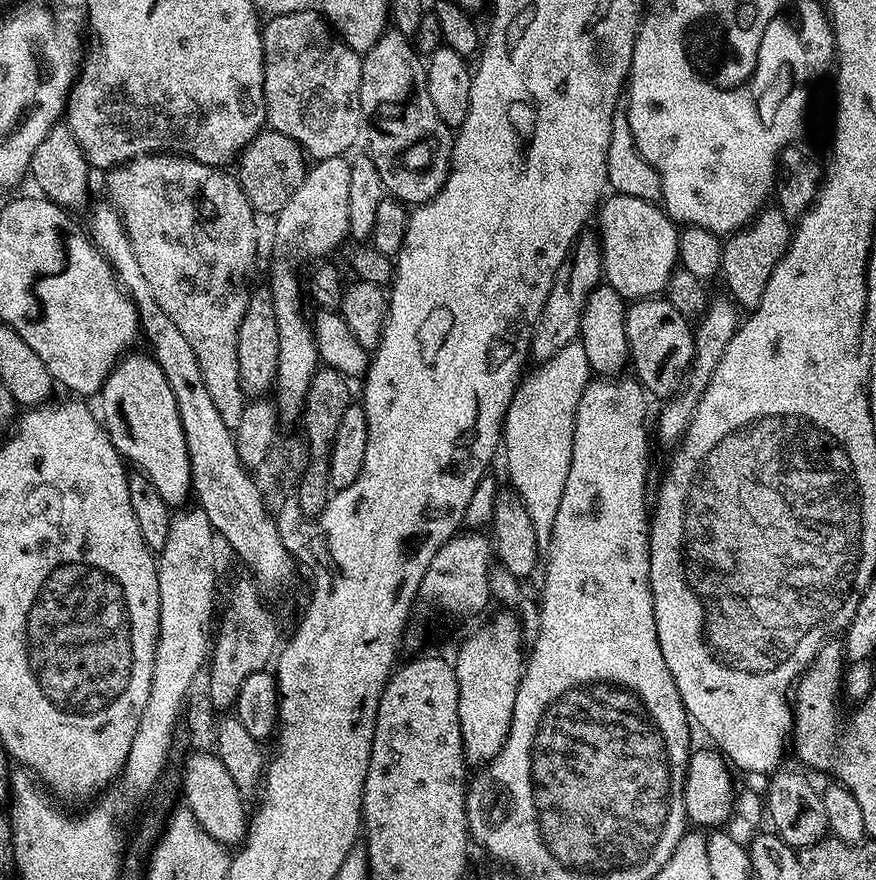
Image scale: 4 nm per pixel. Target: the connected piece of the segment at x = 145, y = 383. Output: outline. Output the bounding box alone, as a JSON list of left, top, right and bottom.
[98,352,192,506]

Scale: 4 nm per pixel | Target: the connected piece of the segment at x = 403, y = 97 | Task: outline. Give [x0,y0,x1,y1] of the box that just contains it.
[360,27,454,206]

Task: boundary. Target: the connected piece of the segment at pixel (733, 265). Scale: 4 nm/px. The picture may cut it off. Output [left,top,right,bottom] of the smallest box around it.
[720,206,793,310]

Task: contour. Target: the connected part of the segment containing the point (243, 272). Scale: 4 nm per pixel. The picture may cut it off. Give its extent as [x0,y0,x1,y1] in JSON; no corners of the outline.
[107,154,260,430]

